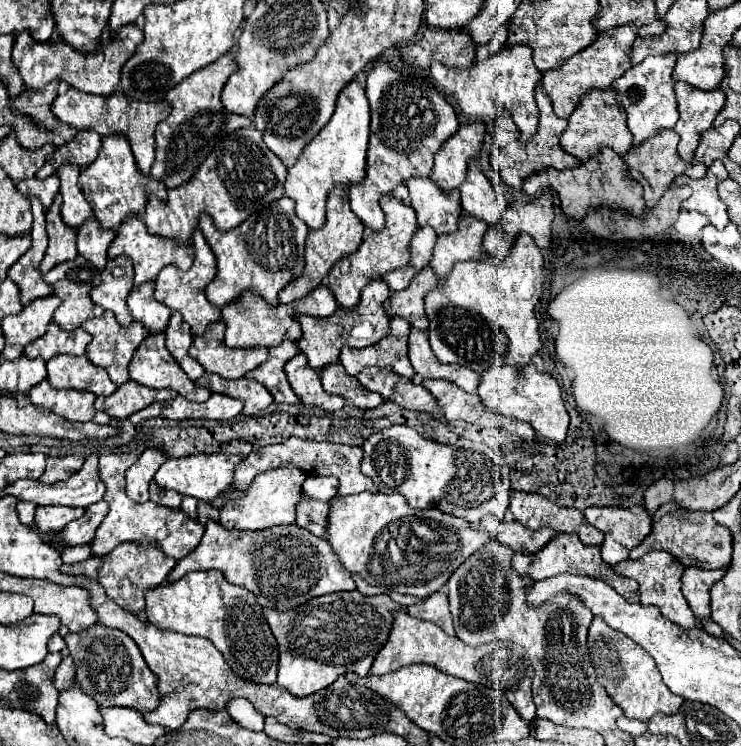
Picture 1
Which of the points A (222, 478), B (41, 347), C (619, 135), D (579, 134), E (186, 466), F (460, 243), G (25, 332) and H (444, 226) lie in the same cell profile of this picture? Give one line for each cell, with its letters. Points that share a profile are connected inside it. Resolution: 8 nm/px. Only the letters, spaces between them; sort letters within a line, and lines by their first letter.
A E
B
C D
F
G
H

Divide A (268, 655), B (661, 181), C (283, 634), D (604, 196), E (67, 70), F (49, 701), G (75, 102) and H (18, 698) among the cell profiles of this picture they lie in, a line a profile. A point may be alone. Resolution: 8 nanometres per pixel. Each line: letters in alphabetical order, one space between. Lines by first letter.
A
B
C
D
E
F H
G

